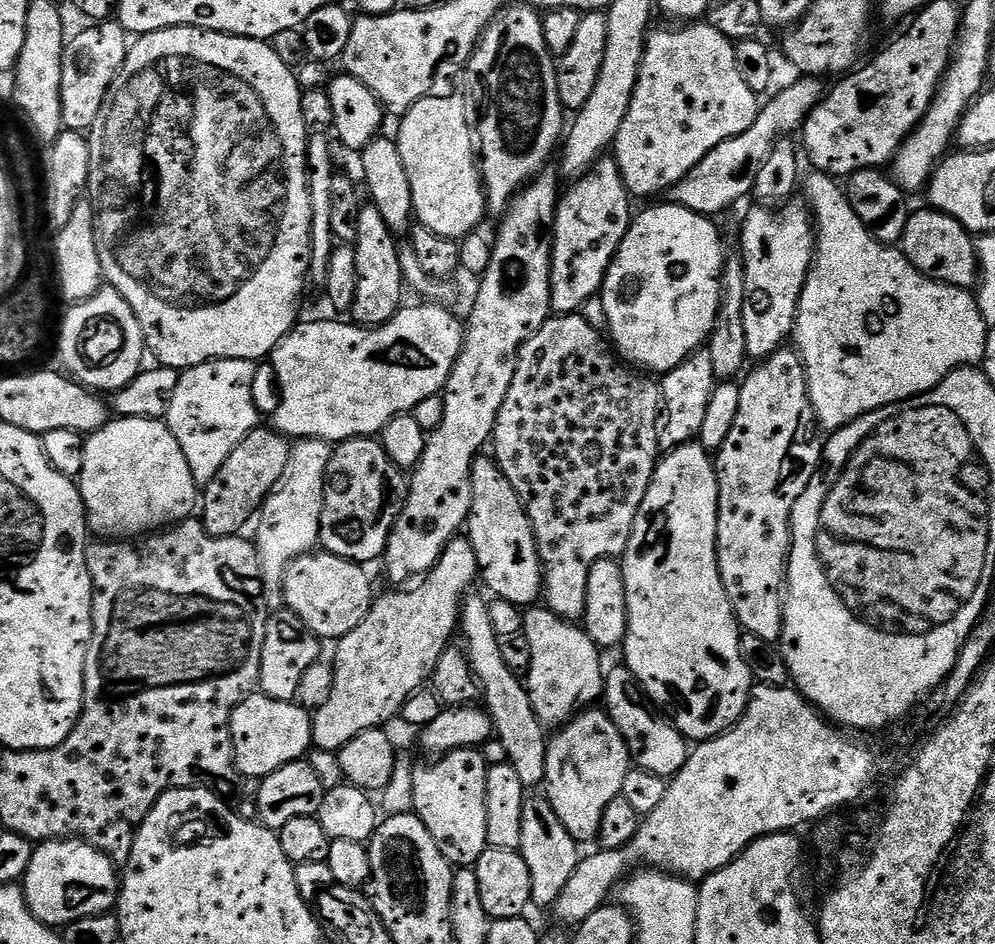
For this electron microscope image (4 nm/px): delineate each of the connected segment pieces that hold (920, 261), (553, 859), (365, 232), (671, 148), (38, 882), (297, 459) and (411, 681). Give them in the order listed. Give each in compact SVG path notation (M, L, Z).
M913 211L909 215L902 241L904 255L923 276L928 276L939 284L975 289L978 284L978 261L973 237L958 221L950 218L945 212L927 211Z
M543 795L524 797L522 806L522 842L519 853L523 856L526 866L530 866L530 882L532 883L532 904L535 907L551 909L556 900L566 890L566 882L570 882L570 874L574 874L576 865L580 863L581 853L576 853L578 842L558 822L558 814L550 806Z
M371 206L361 207L358 214L358 238L354 245L356 250L356 265L358 266L358 290L356 297L352 303L351 319L361 326L375 326L384 324L390 318L394 318L394 314L400 311L402 301L406 291L406 283L403 274L403 268L400 265L401 245L396 245L397 237L386 226L386 222L382 218L382 214L378 214L378 210Z
M688 22L683 26L672 27L676 28L664 28L661 32L653 31L645 40L642 66L638 74L638 82L634 86L634 98L630 98L630 110L626 110L626 118L616 135L614 159L622 174L624 184L633 197L656 196L659 192L660 195L667 193L668 189L676 185L682 178L686 178L686 174L690 170L694 170L694 166L698 166L698 162L702 162L702 158L706 158L706 154L710 154L710 150L714 150L714 146L718 146L738 134L746 134L746 130L750 130L750 126L754 126L754 118L758 118L762 107L761 101L756 101L759 100L758 93L750 90L750 86L746 86L746 81L738 75L738 66L734 63L736 44L733 41L718 34L718 30L714 30L714 26L710 26L706 22Z
M45 840L35 845L22 887L28 908L42 923L63 926L78 918L103 916L117 907L118 868L106 854L84 840Z
M296 440L291 445L289 466L279 487L273 489L258 512L260 525L254 543L260 555L264 603L269 609L285 607L286 570L300 556L306 556L320 543L320 519L324 505L324 479L330 466L333 445L326 440Z
M457 538L449 542L431 572L412 586L417 588L392 590L396 592L388 590L373 599L372 608L363 622L354 626L354 630L350 630L350 634L343 636L335 645L333 686L329 697L315 709L312 716L312 742L317 749L320 747L324 752L339 753L350 738L358 738L358 734L371 728L384 728L387 720L395 716L397 719L403 713L405 702L431 681L438 658L442 658L444 651L453 643L452 635L455 637L458 632L460 610L470 592L468 587L477 583L479 571L474 546L467 538Z

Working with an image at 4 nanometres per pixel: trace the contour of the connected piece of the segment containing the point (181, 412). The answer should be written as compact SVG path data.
M207 360L205 364L181 371L178 386L168 403L166 423L178 446L182 446L182 454L186 454L186 463L190 465L190 474L197 486L211 482L234 448L258 427L256 396L252 393L256 384L256 368L251 360Z

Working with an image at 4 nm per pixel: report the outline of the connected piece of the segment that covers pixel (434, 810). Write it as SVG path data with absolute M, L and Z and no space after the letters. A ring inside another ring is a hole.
M459 748L453 752L445 752L436 764L424 764L413 767L414 802L412 812L430 830L430 838L442 850L442 854L453 866L475 866L478 858L488 847L486 838L486 778L489 765L484 760L483 751L476 748Z

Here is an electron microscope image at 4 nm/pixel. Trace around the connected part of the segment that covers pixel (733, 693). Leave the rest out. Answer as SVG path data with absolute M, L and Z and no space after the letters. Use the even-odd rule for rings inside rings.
M698 442L679 444L667 454L661 455L650 486L646 490L646 498L642 498L642 506L638 506L638 518L634 518L634 530L630 530L630 542L622 557L624 585L626 586L626 614L628 615L628 629L622 645L623 663L632 671L649 701L661 709L664 707L663 711L670 717L671 723L675 724L677 730L692 742L711 740L713 736L719 736L720 733L728 731L732 725L737 724L740 715L746 710L748 695L752 693L754 687L752 675L744 661L744 652L740 648L742 629L730 606L730 598L726 594L726 586L722 586L722 574L718 570L716 535L718 534L719 501L718 478L713 457Z

